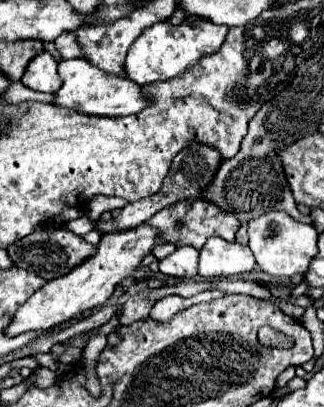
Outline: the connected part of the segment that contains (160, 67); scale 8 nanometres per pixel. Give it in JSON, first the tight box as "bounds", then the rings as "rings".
{"bounds":[125,17,229,85],"rings":[[[185,17],[179,25],[173,25],[171,21],[161,21],[145,29],[145,33],[141,33],[137,41],[133,41],[125,59],[125,71],[129,79],[139,85],[173,79],[179,73],[189,71],[189,67],[197,67],[201,57],[217,53],[227,33],[229,33],[227,25],[213,25],[211,21],[201,21],[199,17]]]}

